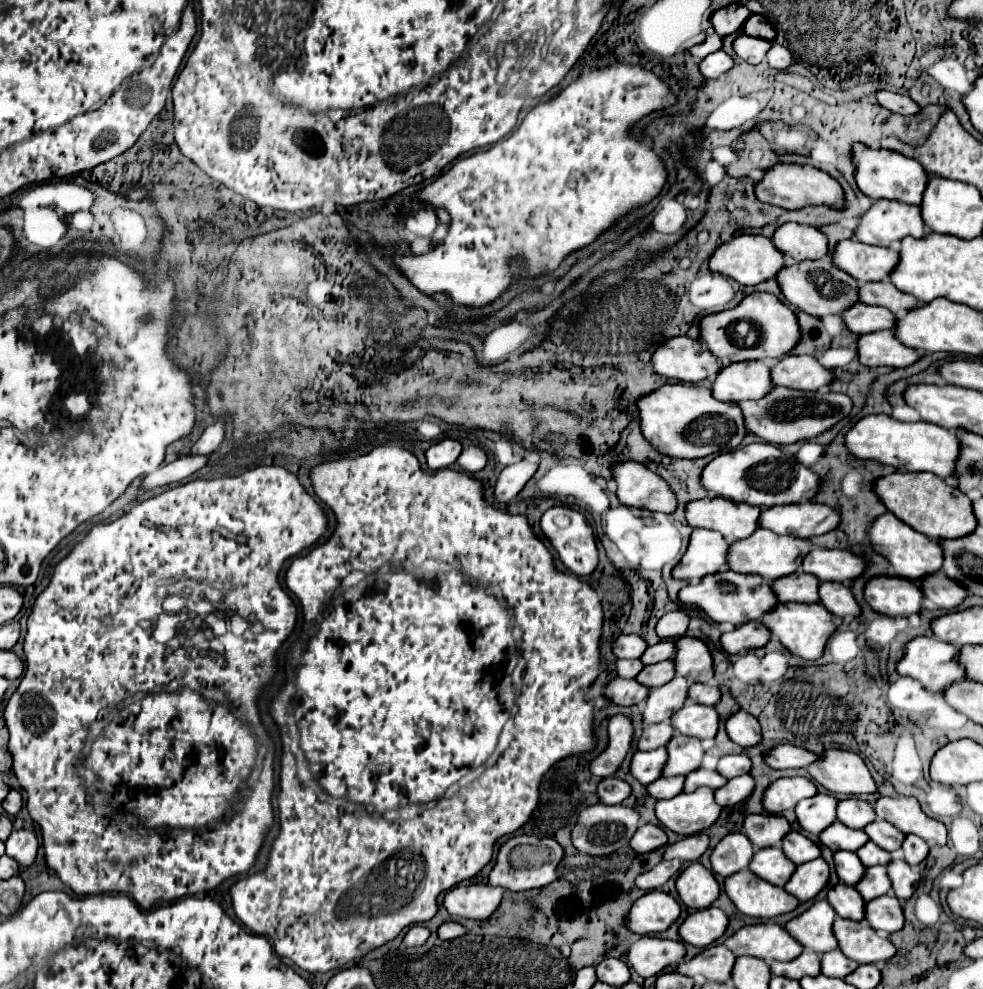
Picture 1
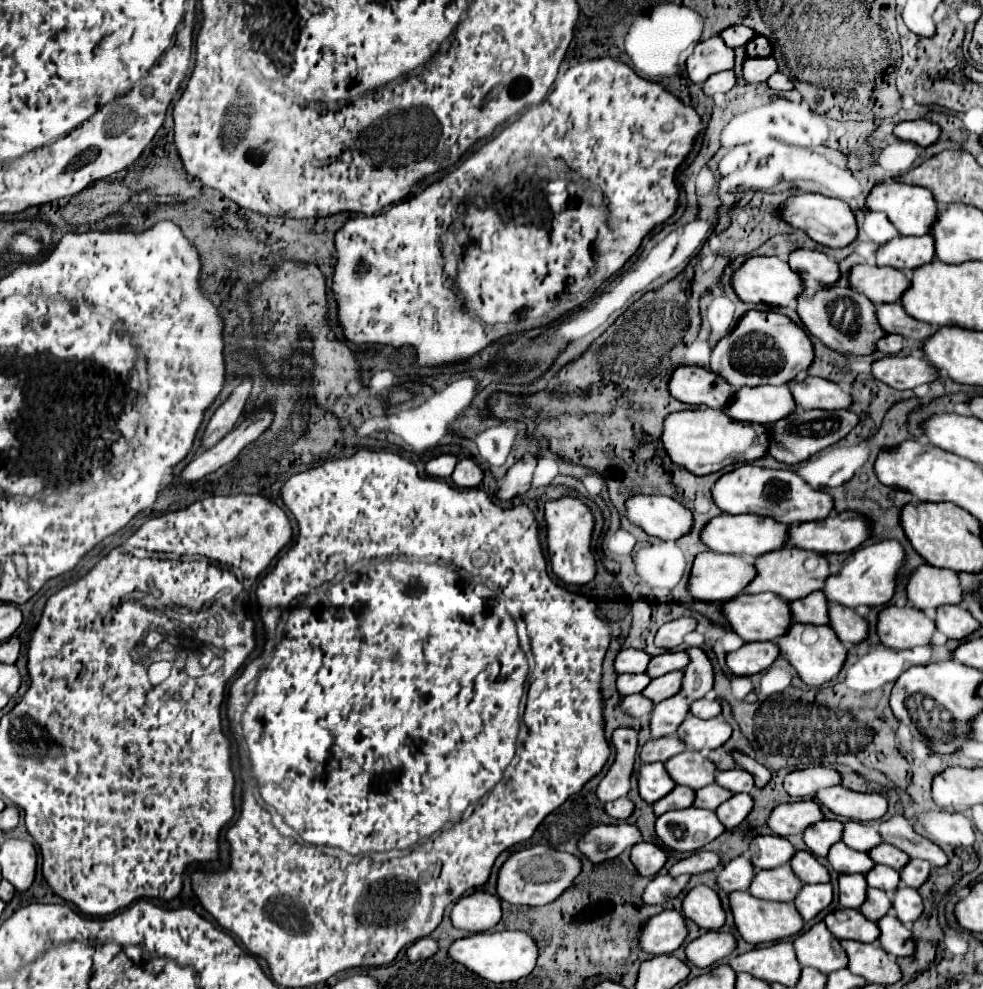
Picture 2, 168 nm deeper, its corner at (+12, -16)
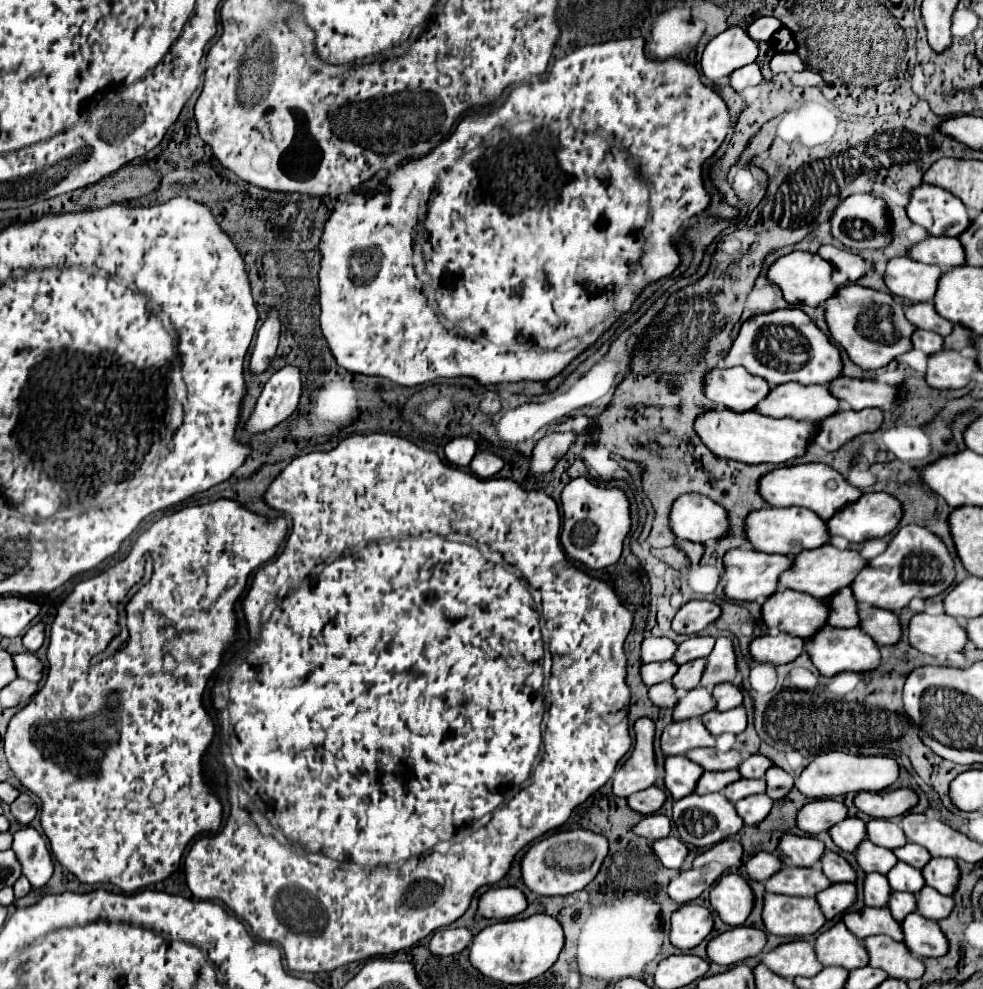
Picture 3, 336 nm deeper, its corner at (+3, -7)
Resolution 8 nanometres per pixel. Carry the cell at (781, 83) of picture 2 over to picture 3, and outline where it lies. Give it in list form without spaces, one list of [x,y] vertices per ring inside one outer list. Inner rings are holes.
[[[805,69],[805,71],[799,71],[799,73],[793,73],[791,75],[791,83],[793,85],[821,85],[821,75]]]

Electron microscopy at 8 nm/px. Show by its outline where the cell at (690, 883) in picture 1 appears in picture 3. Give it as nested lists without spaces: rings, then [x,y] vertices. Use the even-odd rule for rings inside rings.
[[[729,873],[711,887],[709,903],[723,923],[735,927],[743,925],[749,917],[753,907],[753,893],[741,875]]]

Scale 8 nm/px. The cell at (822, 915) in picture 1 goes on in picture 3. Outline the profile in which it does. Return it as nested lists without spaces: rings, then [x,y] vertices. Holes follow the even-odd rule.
[[[843,921],[823,931],[815,941],[815,953],[821,965],[839,965],[845,969],[865,967],[869,963],[863,941],[857,939]]]

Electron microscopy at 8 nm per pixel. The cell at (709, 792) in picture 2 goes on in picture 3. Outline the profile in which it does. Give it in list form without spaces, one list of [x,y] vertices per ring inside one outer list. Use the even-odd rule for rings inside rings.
[[[739,779],[735,783],[729,783],[721,793],[731,803],[737,803],[743,797],[749,797],[755,793],[765,793],[765,781],[763,779]]]

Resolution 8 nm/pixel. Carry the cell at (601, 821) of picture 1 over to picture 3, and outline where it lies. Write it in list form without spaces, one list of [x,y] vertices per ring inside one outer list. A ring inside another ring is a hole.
[[[653,813],[653,815],[647,815],[643,817],[635,827],[633,827],[633,833],[639,835],[639,837],[645,837],[649,841],[655,841],[655,839],[661,839],[661,837],[667,837],[671,833],[671,823],[665,815],[661,813]]]

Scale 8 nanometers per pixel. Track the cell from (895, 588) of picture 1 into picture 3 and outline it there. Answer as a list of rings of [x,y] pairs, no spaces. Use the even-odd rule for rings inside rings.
[[[915,613],[907,629],[911,647],[933,657],[945,657],[951,651],[961,651],[967,641],[963,625],[955,617],[945,613]]]

